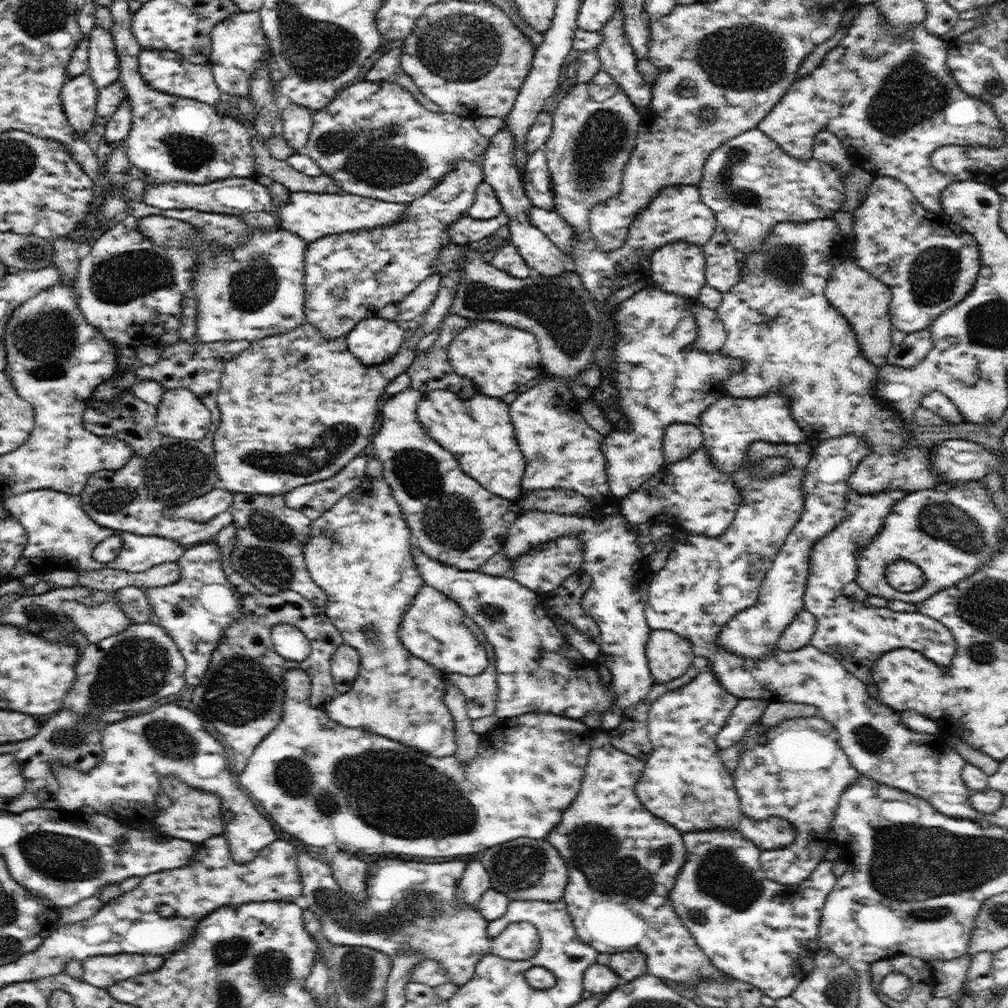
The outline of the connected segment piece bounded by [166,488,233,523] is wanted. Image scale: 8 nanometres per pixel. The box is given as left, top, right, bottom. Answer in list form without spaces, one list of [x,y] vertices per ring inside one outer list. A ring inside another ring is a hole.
[[[214,488],[178,508],[170,508],[166,514],[182,516],[195,523],[205,523],[232,506],[233,493],[226,489]]]

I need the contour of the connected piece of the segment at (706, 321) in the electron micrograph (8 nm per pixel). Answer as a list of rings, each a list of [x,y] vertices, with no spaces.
[[[696,300],[696,304],[692,306],[692,312],[698,325],[698,338],[694,340],[695,346],[708,353],[721,350],[727,334],[717,310],[706,308]]]

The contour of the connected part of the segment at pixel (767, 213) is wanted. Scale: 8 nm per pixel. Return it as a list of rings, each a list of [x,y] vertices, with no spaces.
[[[758,128],[744,132],[737,138],[719,146],[706,160],[703,178],[696,186],[700,198],[716,217],[717,224],[723,226],[726,238],[734,250],[740,254],[739,268],[746,266],[746,260],[773,234],[774,226],[780,222],[808,222],[830,219],[835,212],[844,208],[845,180],[840,179],[837,169],[814,158],[798,161],[786,154]]]

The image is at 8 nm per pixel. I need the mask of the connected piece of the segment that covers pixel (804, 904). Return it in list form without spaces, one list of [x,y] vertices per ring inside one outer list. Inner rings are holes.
[[[708,830],[708,832],[700,833],[683,833],[682,838],[684,838],[686,848],[686,863],[682,865],[682,870],[678,873],[676,883],[674,883],[674,887],[670,891],[670,898],[674,902],[674,910],[680,917],[682,924],[692,933],[692,936],[696,939],[698,945],[700,945],[702,951],[706,953],[706,956],[710,957],[712,963],[724,974],[757,986],[759,989],[762,989],[762,992],[766,996],[770,996],[774,1000],[791,995],[792,991],[802,982],[802,979],[814,968],[814,959],[816,959],[816,953],[820,950],[820,946],[818,946],[818,933],[820,933],[822,909],[824,908],[828,893],[836,884],[837,876],[834,876],[832,867],[834,867],[833,862],[838,862],[838,860],[823,861],[812,871],[811,876],[806,878],[805,881],[800,882],[800,884],[778,884],[778,882],[766,878],[766,874],[762,872],[759,860],[762,850],[758,846],[754,846],[750,840],[746,840],[738,830]]]

